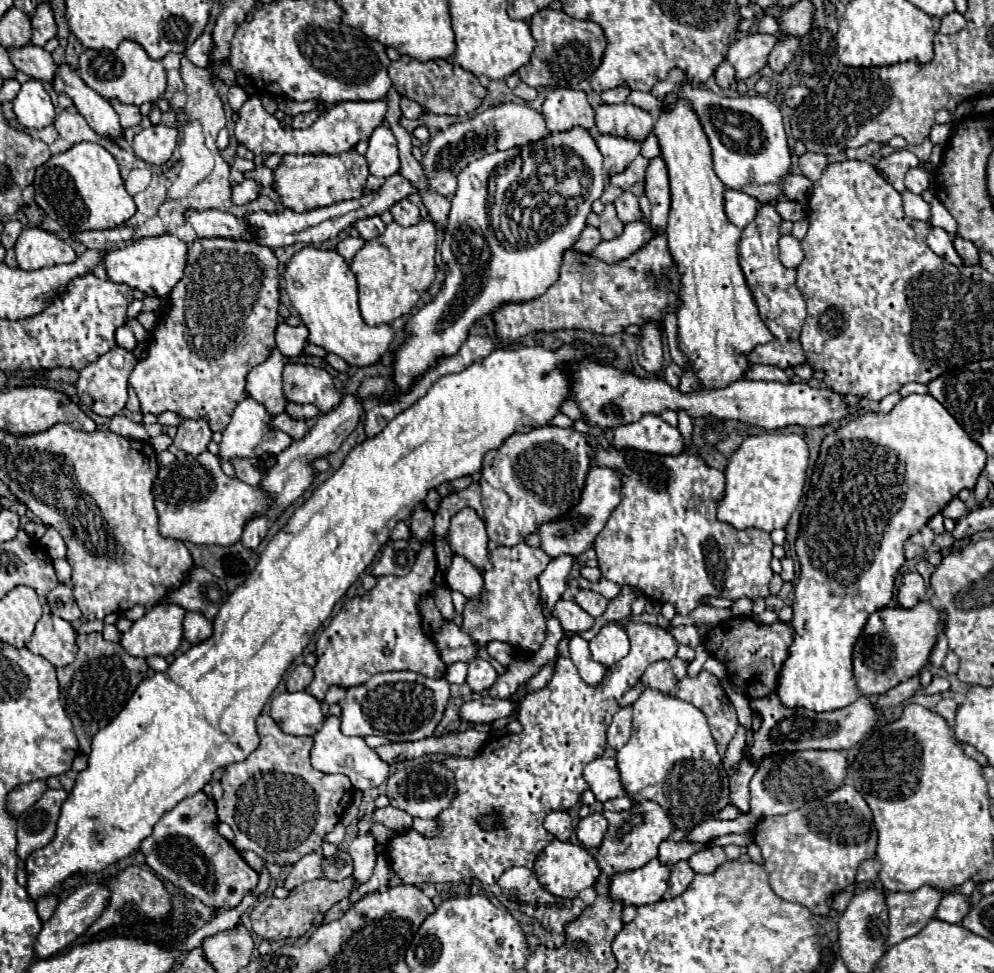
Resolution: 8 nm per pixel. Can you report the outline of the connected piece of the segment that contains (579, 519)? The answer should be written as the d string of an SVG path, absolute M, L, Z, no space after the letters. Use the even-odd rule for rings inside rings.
M592 467L588 471L580 503L568 511L566 519L560 517L560 521L548 521L548 525L540 525L538 529L540 549L552 559L562 555L572 557L584 555L594 545L594 539L598 537L598 533L606 525L608 517L618 507L618 503L620 503L620 473L606 467Z

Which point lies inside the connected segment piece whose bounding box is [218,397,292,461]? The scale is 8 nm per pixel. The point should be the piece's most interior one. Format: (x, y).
(250, 434)

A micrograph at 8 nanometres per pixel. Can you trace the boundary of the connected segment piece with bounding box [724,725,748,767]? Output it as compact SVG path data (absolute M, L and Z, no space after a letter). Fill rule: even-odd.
M740 725L738 731L736 731L736 737L730 741L726 753L724 753L724 761L728 763L728 767L734 767L738 761L740 761L740 753L746 745L746 733L748 733L748 727L746 725Z

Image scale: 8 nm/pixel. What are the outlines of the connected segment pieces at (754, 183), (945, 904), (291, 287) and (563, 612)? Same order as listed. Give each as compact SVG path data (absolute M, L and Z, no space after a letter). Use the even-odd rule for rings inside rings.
M684 83L680 87L678 95L668 95L664 99L664 105L674 103L678 97L684 97L692 103L692 107L694 107L694 111L696 111L696 115L698 115L698 119L710 139L710 147L712 147L712 155L714 155L714 171L720 177L720 181L728 189L744 191L746 195L758 199L760 203L774 205L784 195L782 183L784 183L784 177L790 175L790 167L792 167L790 151L788 151L788 137L784 131L780 109L772 101L768 101L766 97L760 97L760 95L758 97L748 97L748 95L720 97L708 89L696 89L690 83Z
M952 891L942 899L942 903L936 911L936 917L946 923L962 923L962 919L970 913L970 909L972 909L970 897L962 895L958 891Z
M314 247L302 249L290 259L284 279L290 301L308 327L308 343L318 345L328 353L336 353L350 367L370 367L388 351L394 339L394 327L370 327L364 323L358 309L356 277L336 251L320 251Z
M560 599L556 603L554 617L560 621L562 629L568 633L588 631L594 623L594 619L576 601L570 601L570 599Z

